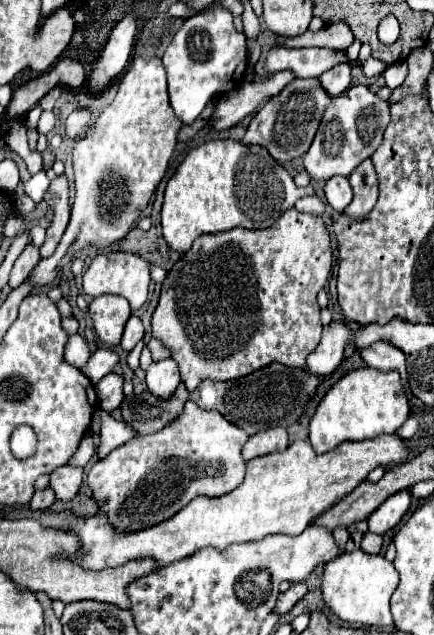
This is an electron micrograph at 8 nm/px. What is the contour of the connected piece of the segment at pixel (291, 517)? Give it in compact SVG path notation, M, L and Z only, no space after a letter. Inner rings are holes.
M382 434L360 442L348 440L326 454L316 454L308 440L296 440L282 452L252 458L246 464L244 482L232 492L220 498L198 496L170 520L156 524L154 528L118 534L104 516L72 516L68 530L78 534L82 540L84 552L78 556L78 560L82 560L82 564L90 564L90 568L116 566L126 560L146 556L152 556L160 566L166 566L176 560L190 558L208 546L224 550L230 544L262 540L270 534L296 536L310 524L312 518L348 496L374 468L402 464L406 462L408 452L410 450L406 448L404 440L400 440L396 434Z

